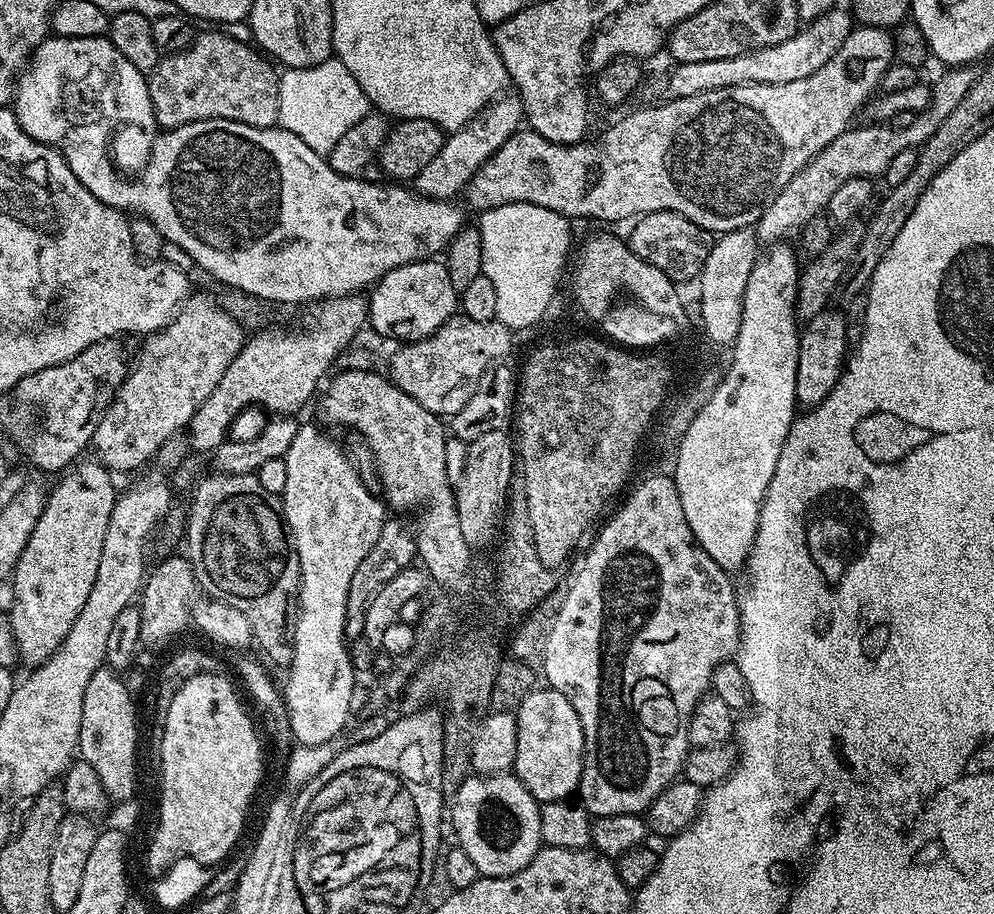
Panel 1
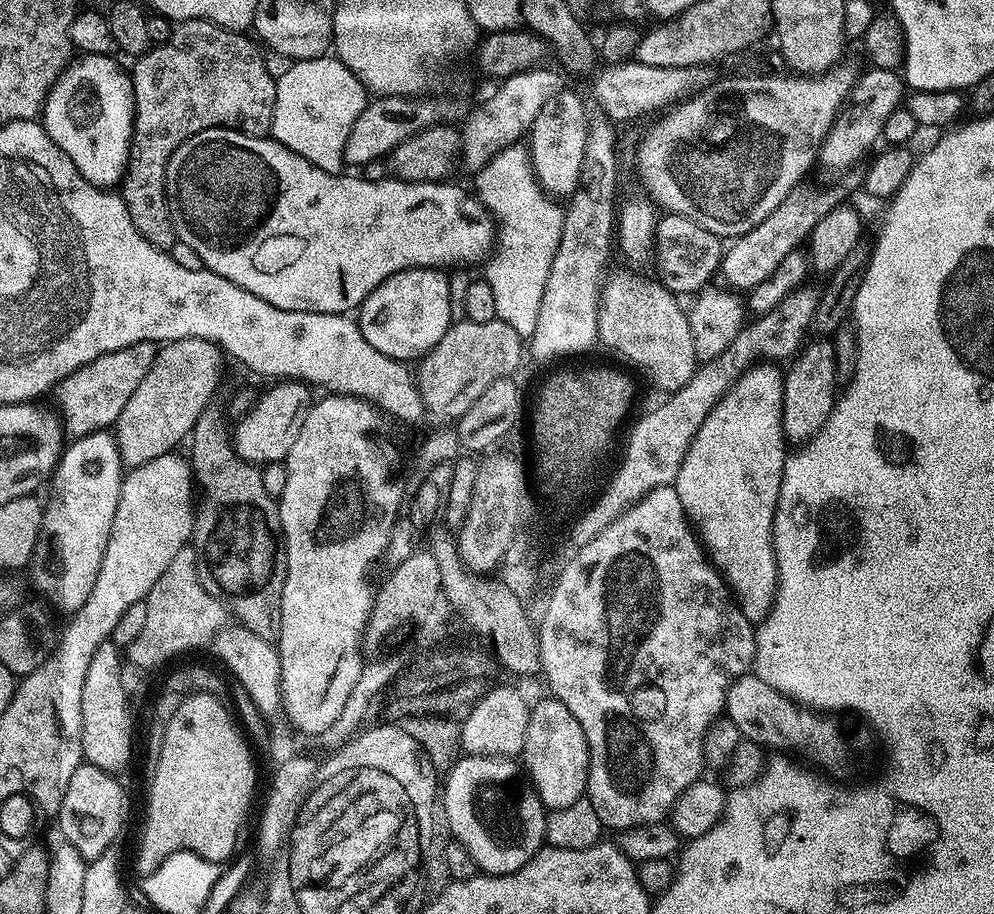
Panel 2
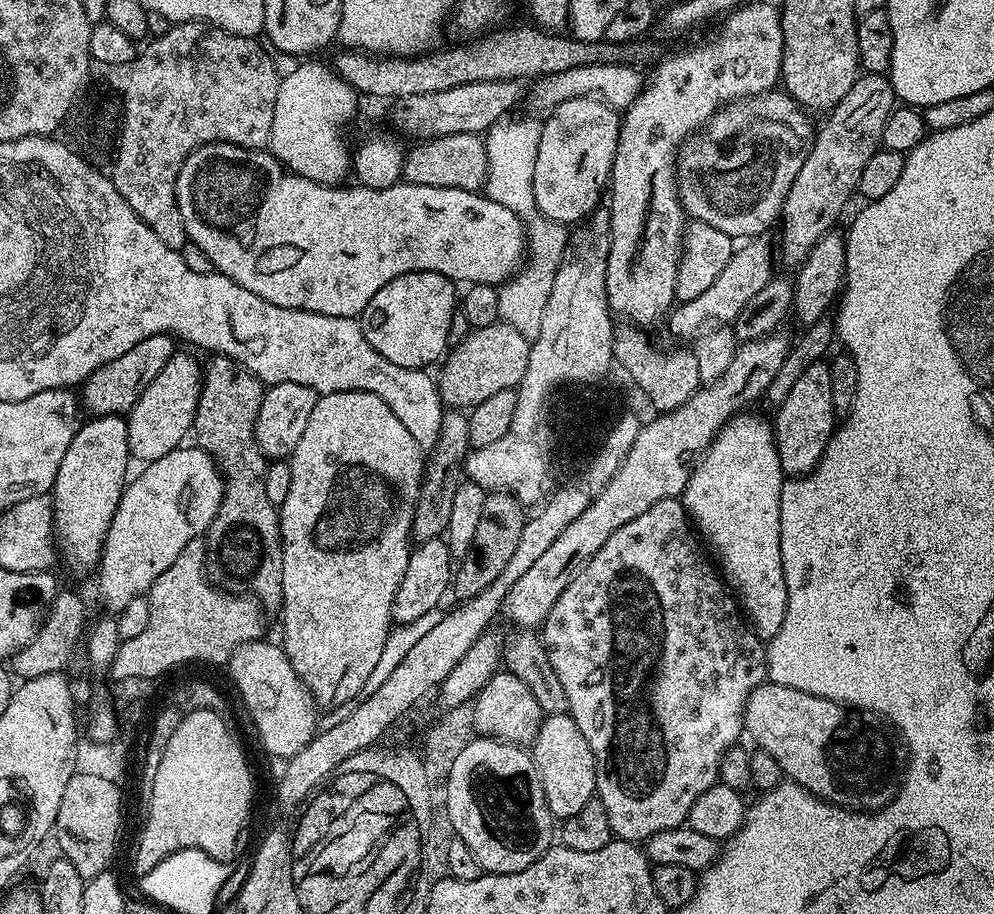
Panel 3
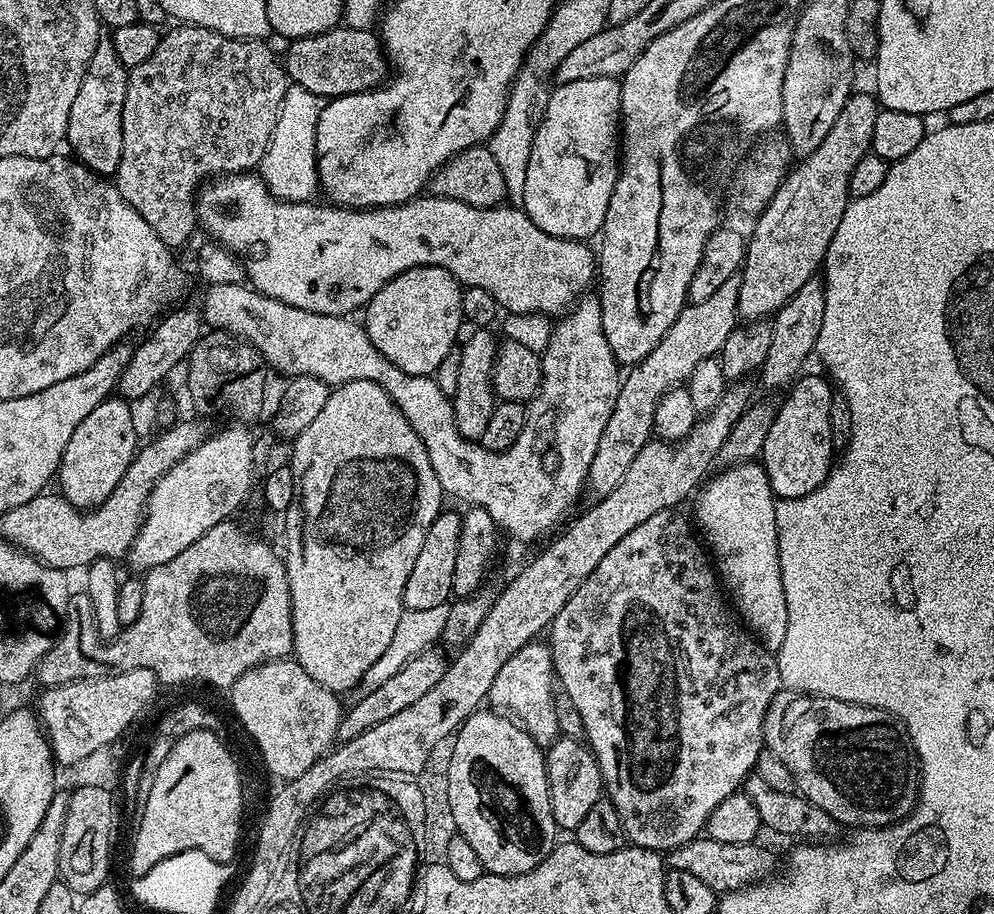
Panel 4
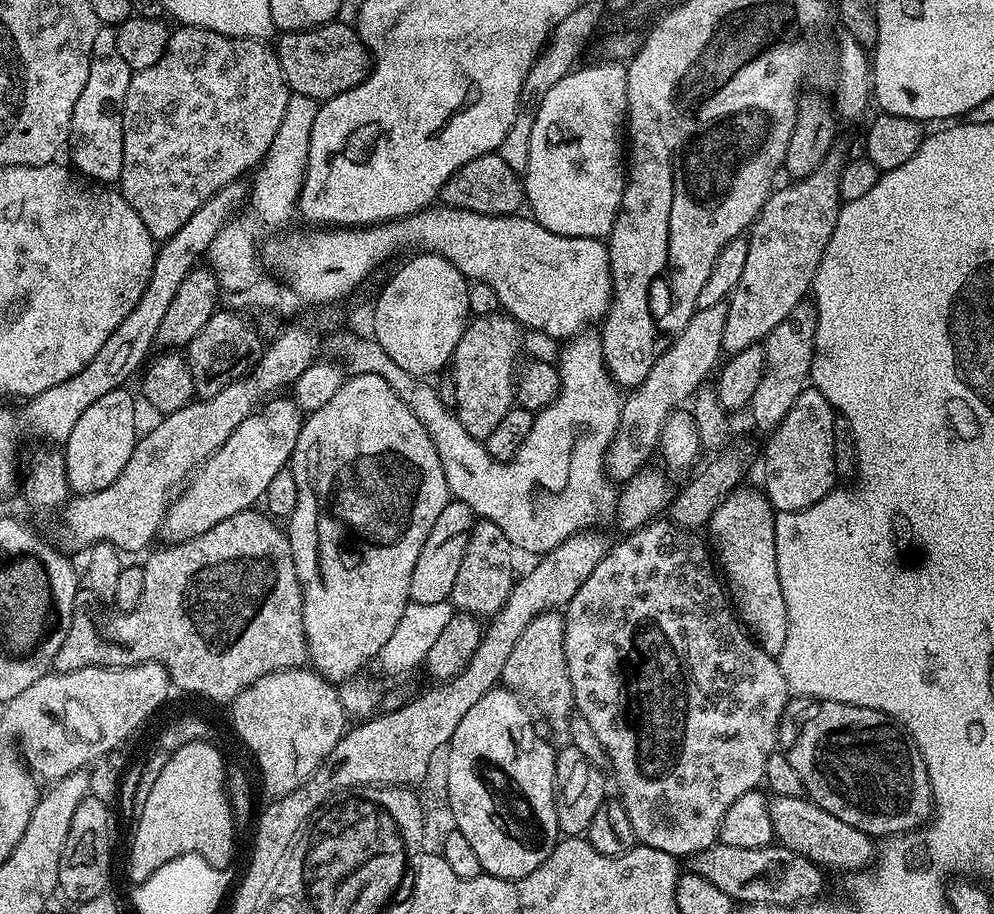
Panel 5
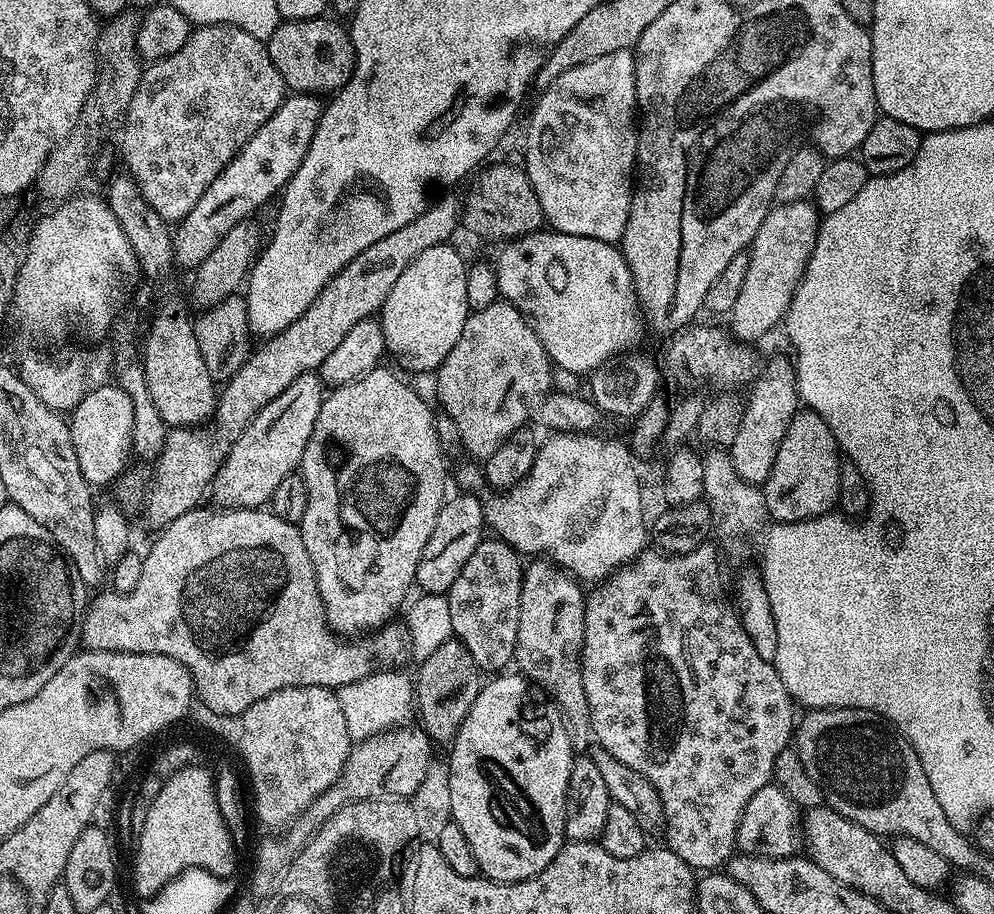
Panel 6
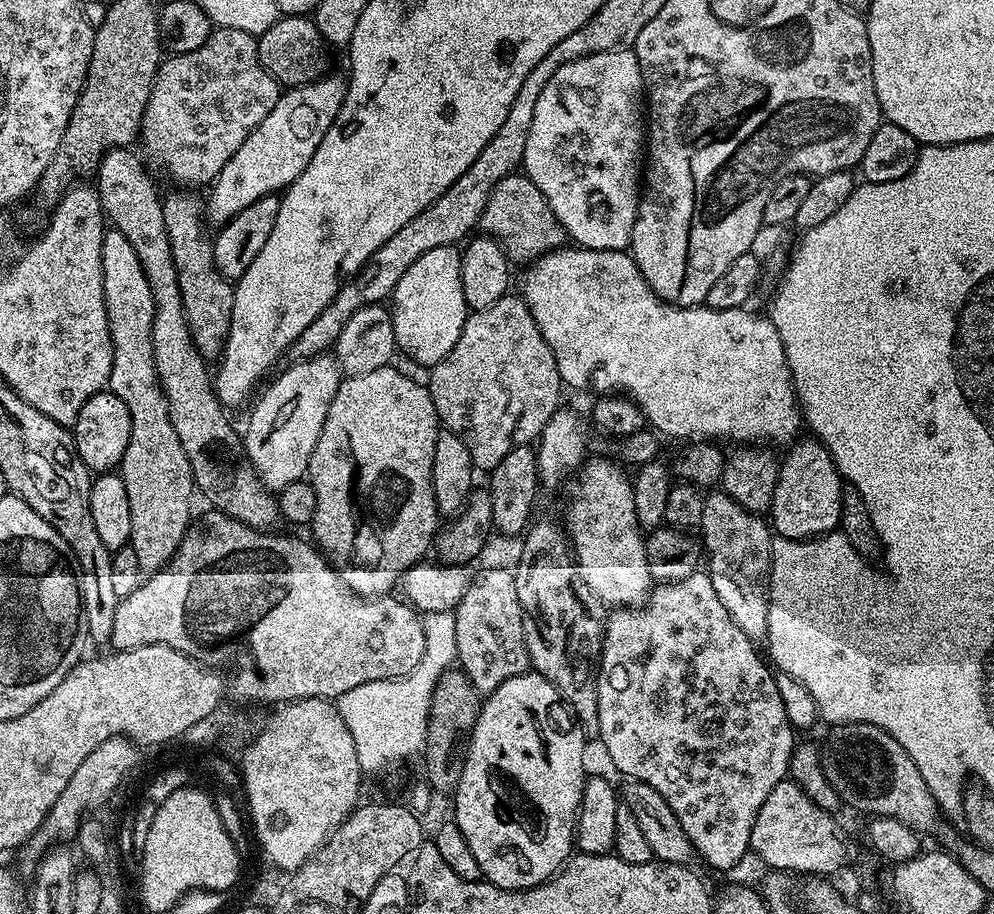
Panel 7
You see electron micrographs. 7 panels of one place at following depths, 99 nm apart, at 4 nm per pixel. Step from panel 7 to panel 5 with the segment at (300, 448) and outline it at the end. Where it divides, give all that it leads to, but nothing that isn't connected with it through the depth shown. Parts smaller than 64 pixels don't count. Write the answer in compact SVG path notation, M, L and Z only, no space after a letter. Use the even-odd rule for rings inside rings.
M272 398L251 412L230 434L230 438L213 455L212 459L191 477L190 483L168 507L163 527L168 528L173 541L189 540L198 534L206 534L222 518L230 518L239 512L247 512L255 502L263 501L266 486L274 474L289 467L292 451L298 442L302 409L295 399Z

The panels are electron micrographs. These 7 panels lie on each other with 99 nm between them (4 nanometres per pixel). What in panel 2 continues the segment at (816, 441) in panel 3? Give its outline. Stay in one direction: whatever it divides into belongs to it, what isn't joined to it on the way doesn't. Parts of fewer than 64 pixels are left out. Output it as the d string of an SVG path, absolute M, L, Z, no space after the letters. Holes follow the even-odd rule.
M809 339L804 347L796 353L791 361L792 369L784 372L784 409L782 426L789 441L803 442L808 440L830 418L833 406L836 405L838 385L835 378L835 354L831 339Z

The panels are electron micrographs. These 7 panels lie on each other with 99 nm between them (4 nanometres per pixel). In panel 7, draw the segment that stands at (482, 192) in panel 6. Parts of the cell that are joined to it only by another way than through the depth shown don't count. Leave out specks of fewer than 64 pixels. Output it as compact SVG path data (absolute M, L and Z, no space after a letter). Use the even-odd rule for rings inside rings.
M513 174L502 178L490 194L484 212L480 215L479 231L483 235L500 241L500 247L508 254L509 261L531 262L539 256L565 247L566 233L562 222L556 220L550 202L534 186L534 182L523 174Z

